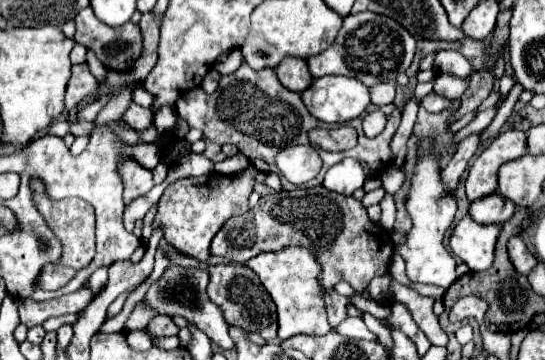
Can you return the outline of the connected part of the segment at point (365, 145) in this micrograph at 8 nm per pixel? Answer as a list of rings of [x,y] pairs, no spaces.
[[[370,105],[368,111],[374,111],[374,109],[380,109],[384,115],[386,115],[386,127],[380,135],[376,135],[374,139],[368,139],[362,131],[362,117],[356,117],[352,121],[348,121],[350,127],[354,127],[358,131],[358,145],[350,151],[344,151],[340,153],[338,157],[354,157],[360,161],[366,177],[376,177],[378,173],[386,171],[390,167],[390,159],[392,159],[392,151],[390,151],[390,141],[400,125],[400,115],[402,111],[396,107],[396,105],[382,105],[382,107],[374,107]]]

